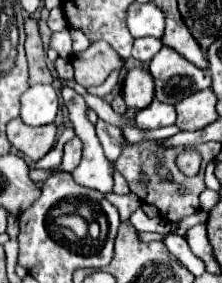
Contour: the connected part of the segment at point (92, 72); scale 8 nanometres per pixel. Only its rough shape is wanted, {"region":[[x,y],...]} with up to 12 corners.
{"region":[[106,41],[72,59],[74,79],[102,85],[122,59]]}

